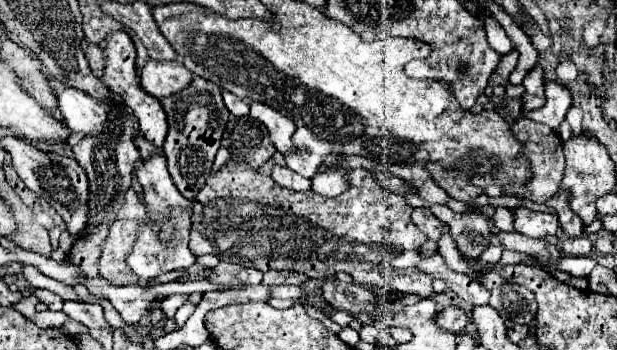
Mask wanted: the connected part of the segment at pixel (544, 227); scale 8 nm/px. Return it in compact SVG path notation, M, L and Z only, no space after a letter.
M514 208L514 230L530 238L554 236L558 230L558 218L552 214L530 212L526 208Z

